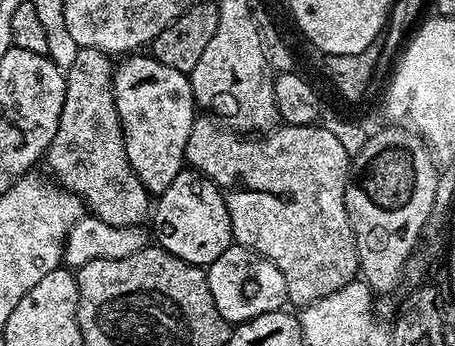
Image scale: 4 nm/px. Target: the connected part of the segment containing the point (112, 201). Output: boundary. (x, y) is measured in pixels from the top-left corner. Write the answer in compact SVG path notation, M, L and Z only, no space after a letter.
M80 49L74 64L66 71L66 99L62 103L62 115L58 119L58 131L50 143L46 154L46 165L52 168L51 176L57 185L69 193L78 195L87 212L102 219L102 223L114 223L114 227L127 225L143 226L150 217L150 194L142 179L134 175L130 159L126 159L126 143L120 116L116 110L116 100L112 90L114 61L109 54L97 49Z

